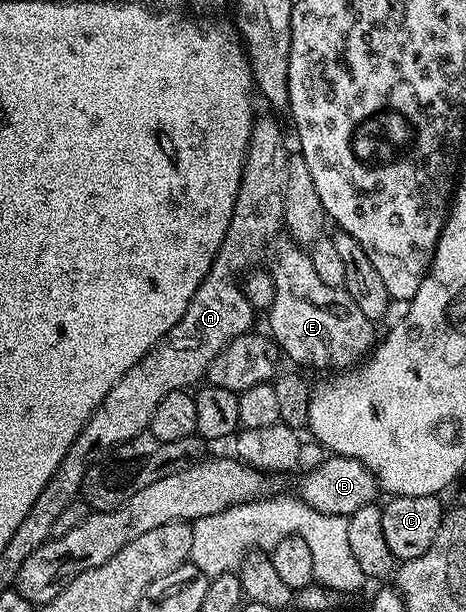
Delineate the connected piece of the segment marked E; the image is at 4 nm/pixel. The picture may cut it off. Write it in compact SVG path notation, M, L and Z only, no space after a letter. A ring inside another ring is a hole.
M288 244L289 246L281 246L273 254L273 263L267 266L271 280L275 280L275 300L271 304L271 308L267 311L267 318L269 318L269 330L272 341L275 343L276 349L281 350L293 362L298 362L301 366L310 366L313 370L325 370L321 372L340 372L348 370L360 363L372 351L375 345L375 337L373 338L373 330L375 330L375 323L373 323L367 316L363 316L363 311L359 309L359 304L355 304L355 300L351 300L351 296L343 288L331 288L327 284L323 284L323 280L319 280L319 275L316 274L315 268L311 264L308 253L302 247L296 244Z

